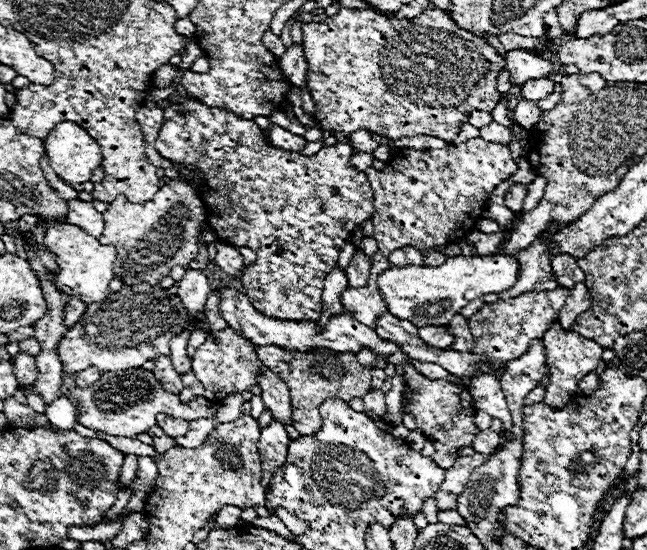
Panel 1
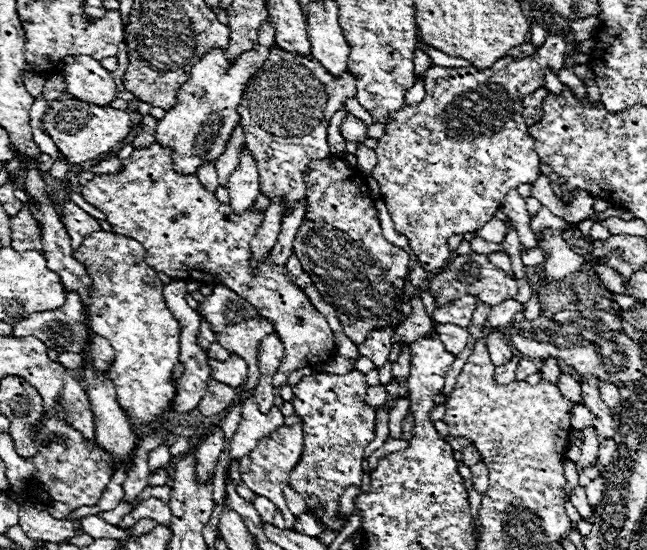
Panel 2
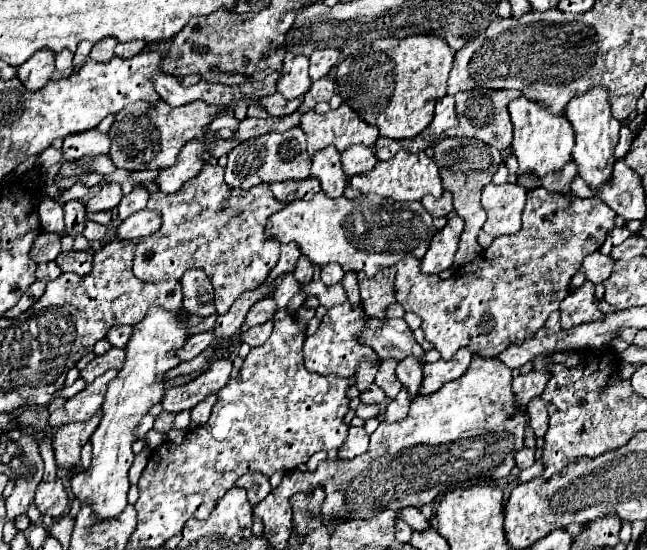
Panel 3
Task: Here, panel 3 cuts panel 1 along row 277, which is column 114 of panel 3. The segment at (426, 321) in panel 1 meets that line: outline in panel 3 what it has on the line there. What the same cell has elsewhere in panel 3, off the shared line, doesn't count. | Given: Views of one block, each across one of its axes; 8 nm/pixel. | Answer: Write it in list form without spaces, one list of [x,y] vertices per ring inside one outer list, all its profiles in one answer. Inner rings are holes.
[[[152,306],[146,318],[134,326],[130,342],[126,346],[126,364],[122,372],[118,372],[118,376],[108,384],[108,392],[102,404],[104,416],[100,426],[90,438],[94,446],[92,464],[88,470],[76,474],[70,480],[74,498],[82,506],[88,504],[92,508],[92,518],[96,518],[96,522],[116,518],[128,504],[126,502],[126,492],[130,488],[128,468],[132,466],[134,460],[132,444],[136,440],[132,430],[140,422],[140,418],[150,410],[150,406],[162,400],[164,396],[162,374],[180,362],[176,350],[188,338],[188,332],[182,326],[182,318],[184,314],[166,312],[164,308]]]

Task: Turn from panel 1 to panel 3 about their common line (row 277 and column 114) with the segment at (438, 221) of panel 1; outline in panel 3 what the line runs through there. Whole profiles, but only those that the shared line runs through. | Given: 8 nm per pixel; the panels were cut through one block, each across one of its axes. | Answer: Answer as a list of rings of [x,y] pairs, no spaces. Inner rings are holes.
[[[108,370],[102,376],[98,376],[92,384],[88,384],[82,392],[78,392],[74,398],[66,400],[66,404],[58,410],[54,410],[50,414],[50,428],[60,428],[60,424],[68,424],[68,422],[84,422],[88,418],[92,418],[96,414],[96,410],[100,410],[104,394],[106,394],[106,386],[108,382],[118,374],[118,370]]]

